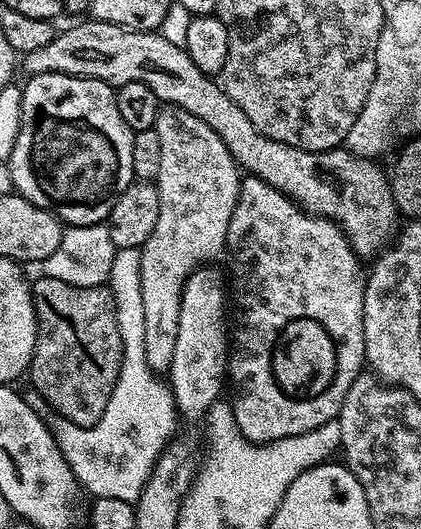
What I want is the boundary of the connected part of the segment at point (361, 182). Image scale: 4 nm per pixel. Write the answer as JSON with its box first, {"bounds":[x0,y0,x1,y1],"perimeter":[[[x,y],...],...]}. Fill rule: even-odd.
{"bounds":[21,19,401,259],"perimeter":[[[83,19],[80,20],[77,27],[70,28],[64,33],[56,33],[47,46],[26,54],[22,58],[21,69],[24,69],[24,74],[27,75],[64,73],[74,77],[97,79],[112,87],[118,87],[125,83],[145,83],[145,87],[149,87],[157,94],[160,102],[170,103],[176,109],[189,111],[189,115],[197,115],[197,119],[201,119],[209,127],[213,127],[213,131],[217,131],[217,135],[225,143],[227,150],[231,152],[231,158],[242,166],[250,176],[260,177],[262,181],[269,183],[269,187],[281,191],[307,213],[312,213],[315,217],[326,217],[327,220],[335,222],[347,236],[348,243],[359,258],[374,259],[378,257],[387,246],[391,245],[396,236],[401,214],[395,207],[388,174],[384,171],[382,173],[375,166],[374,160],[359,157],[356,153],[348,153],[343,147],[320,153],[310,153],[261,135],[253,127],[253,123],[249,123],[249,117],[245,115],[245,111],[241,111],[229,99],[222,84],[214,76],[202,73],[193,63],[193,59],[189,59],[186,49],[169,43],[158,31],[123,29],[121,26],[113,25],[108,21]]]}

